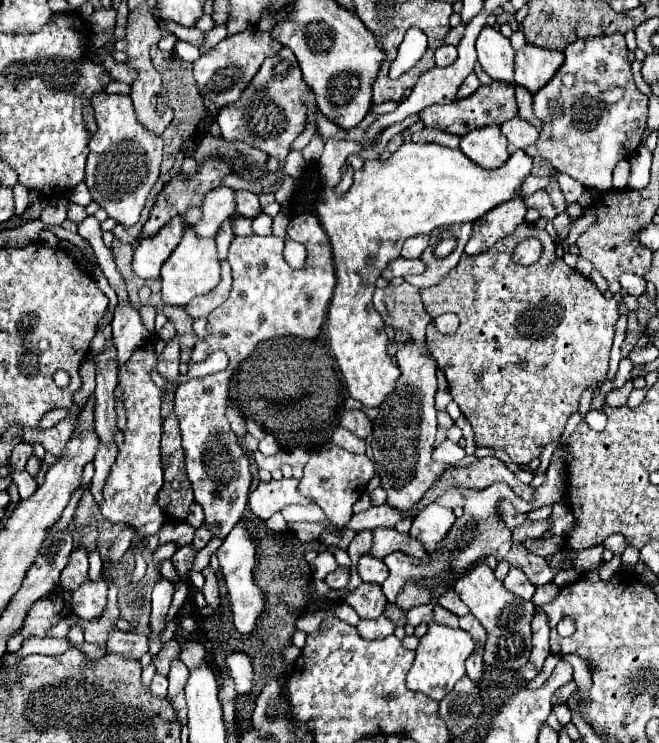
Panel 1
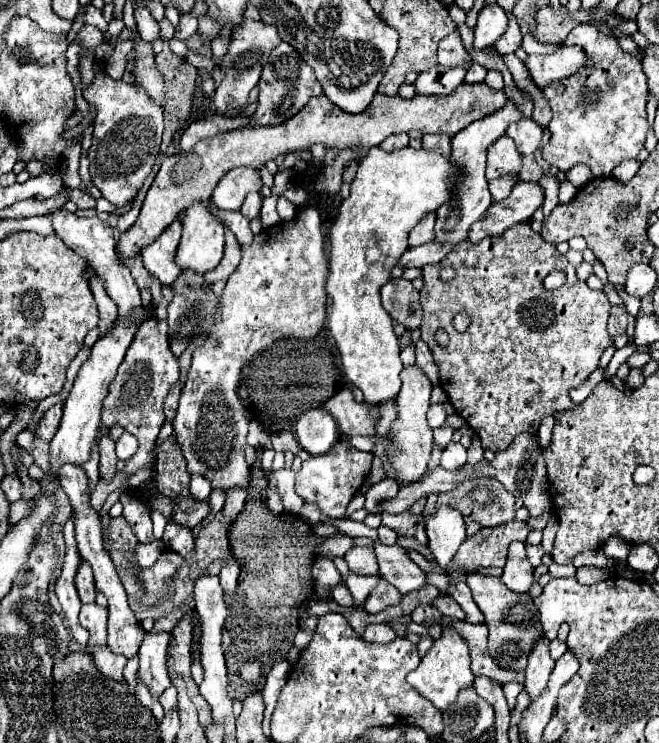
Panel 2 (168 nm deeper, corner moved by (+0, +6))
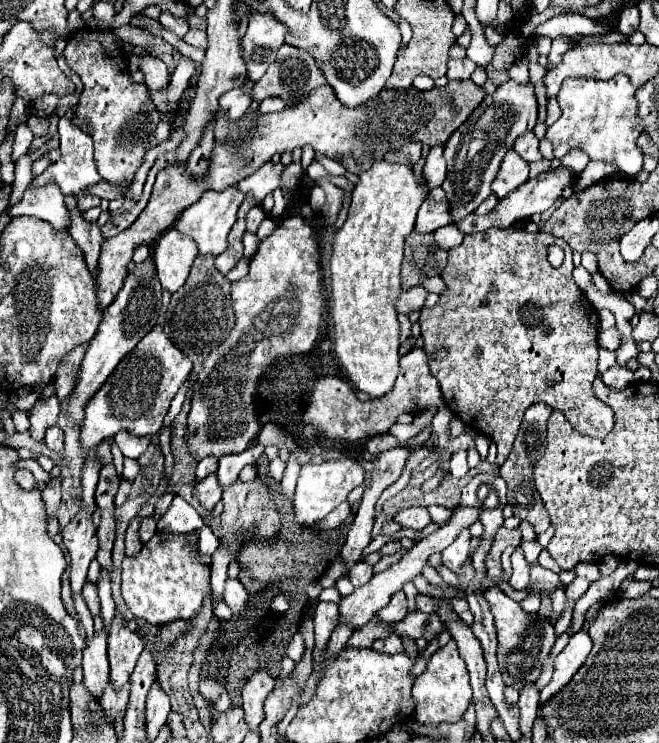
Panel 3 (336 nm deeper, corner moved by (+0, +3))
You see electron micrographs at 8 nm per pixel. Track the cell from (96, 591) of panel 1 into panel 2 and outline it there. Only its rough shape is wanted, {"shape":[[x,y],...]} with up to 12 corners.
{"shape":[[83,603],[79,623],[89,647],[107,643],[107,607]]}

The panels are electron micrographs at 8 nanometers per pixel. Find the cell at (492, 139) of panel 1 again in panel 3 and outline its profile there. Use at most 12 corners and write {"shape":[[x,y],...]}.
{"shape":[[509,150],[493,182],[505,198],[529,180],[529,164]]}

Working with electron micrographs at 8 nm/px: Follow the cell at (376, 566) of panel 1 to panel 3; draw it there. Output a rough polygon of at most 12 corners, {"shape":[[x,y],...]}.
{"shape":[[365,562],[353,568],[349,580],[355,588],[373,578],[373,568]]}

